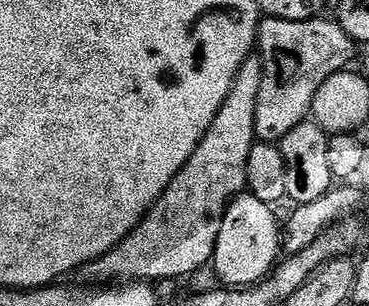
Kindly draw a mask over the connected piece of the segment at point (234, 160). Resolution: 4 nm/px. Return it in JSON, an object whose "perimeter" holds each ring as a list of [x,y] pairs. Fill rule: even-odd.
{"perimeter":[[[251,56],[240,68],[236,80],[232,84],[232,92],[228,92],[228,100],[216,112],[216,120],[212,120],[212,128],[200,140],[196,152],[184,164],[184,168],[168,184],[168,188],[156,200],[156,204],[142,218],[142,223],[125,238],[114,250],[110,250],[103,258],[97,258],[82,267],[80,277],[86,284],[125,284],[127,282],[149,282],[159,284],[165,278],[182,278],[193,276],[198,270],[209,267],[214,257],[217,236],[220,234],[221,222],[230,202],[246,190],[246,165],[248,152],[252,152],[256,141],[256,106],[260,94],[262,59]]]}

